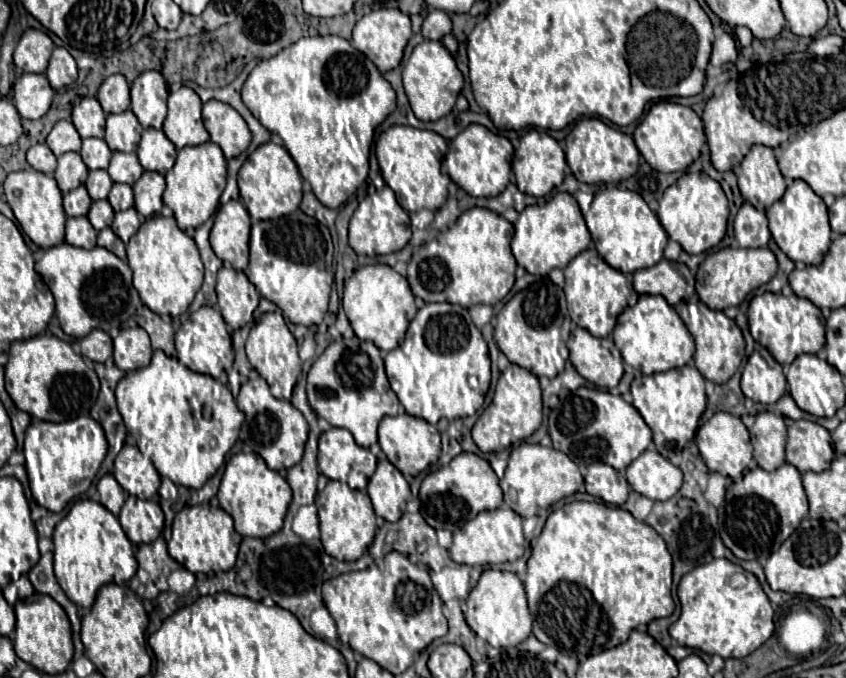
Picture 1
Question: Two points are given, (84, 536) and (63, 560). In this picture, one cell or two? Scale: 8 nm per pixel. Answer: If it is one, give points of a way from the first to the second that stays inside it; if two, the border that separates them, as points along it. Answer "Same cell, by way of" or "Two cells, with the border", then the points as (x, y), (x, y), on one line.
Same cell, by way of (77, 552)

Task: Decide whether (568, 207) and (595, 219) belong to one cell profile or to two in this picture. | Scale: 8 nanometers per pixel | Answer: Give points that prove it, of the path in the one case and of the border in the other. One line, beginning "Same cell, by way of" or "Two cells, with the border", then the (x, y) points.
Two cells, with the border (583, 215), (586, 226), (588, 227), (589, 233), (591, 234), (592, 246)

